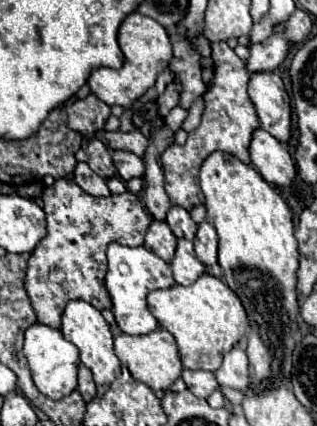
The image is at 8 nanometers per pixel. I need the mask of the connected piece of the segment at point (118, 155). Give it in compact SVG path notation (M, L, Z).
M116 150L112 152L112 162L124 182L130 178L144 178L144 162L140 156L128 150Z

